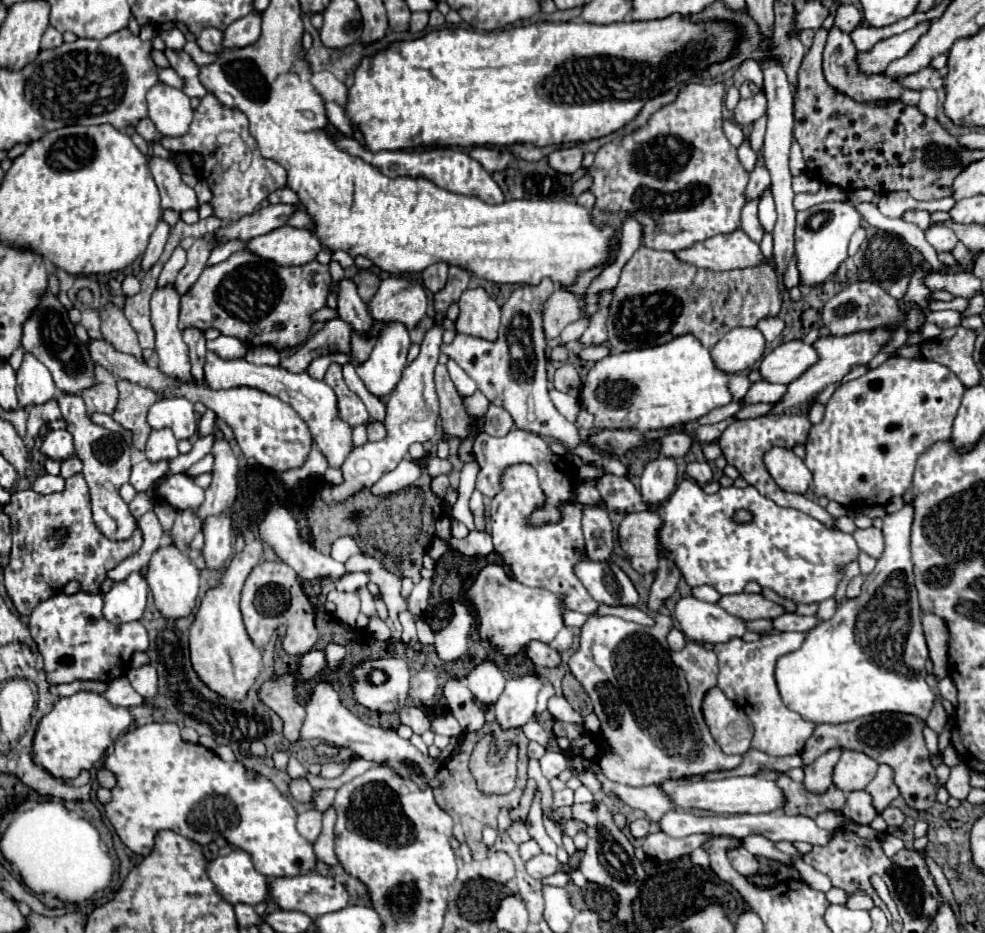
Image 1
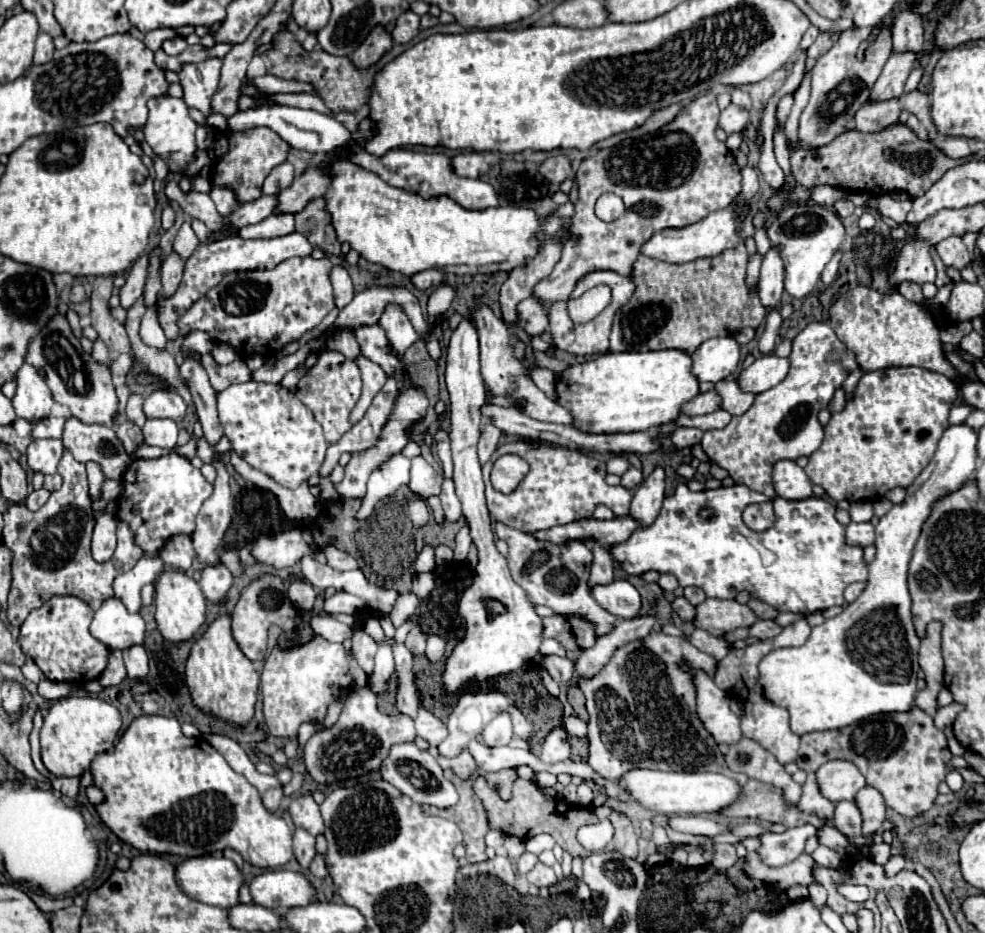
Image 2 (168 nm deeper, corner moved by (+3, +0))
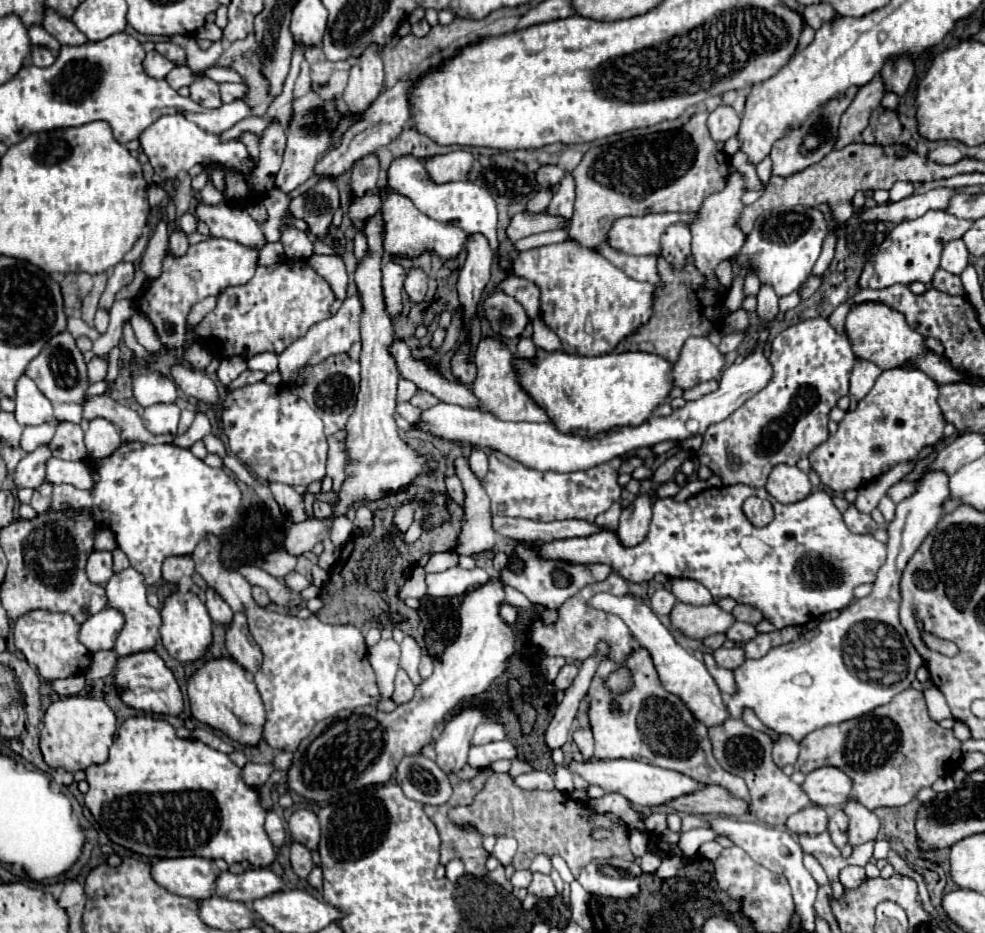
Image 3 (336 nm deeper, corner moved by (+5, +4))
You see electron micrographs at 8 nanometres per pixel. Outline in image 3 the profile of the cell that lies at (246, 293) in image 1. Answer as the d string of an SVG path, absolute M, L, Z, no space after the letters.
M281 259L273 265L259 265L253 279L245 285L223 289L215 309L197 325L199 343L217 359L239 355L251 359L257 353L285 351L295 339L303 337L311 325L331 317L329 307L335 295L329 283L301 259Z

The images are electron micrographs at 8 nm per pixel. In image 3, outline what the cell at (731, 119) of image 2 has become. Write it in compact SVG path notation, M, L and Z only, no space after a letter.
M719 105L715 111L711 111L709 121L707 121L711 137L721 143L727 141L729 137L737 135L739 123L741 123L741 117L729 105Z

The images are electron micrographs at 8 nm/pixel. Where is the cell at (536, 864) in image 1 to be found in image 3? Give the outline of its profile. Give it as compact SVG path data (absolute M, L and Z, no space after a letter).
M533 873L533 881L529 885L529 893L537 895L537 897L555 897L557 889L555 889L555 885L553 885L549 875Z

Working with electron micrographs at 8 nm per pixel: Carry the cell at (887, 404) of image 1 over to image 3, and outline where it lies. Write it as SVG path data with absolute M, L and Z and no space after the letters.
M919 369L883 371L855 411L847 411L839 429L809 455L811 469L823 485L845 493L863 487L899 463L913 461L921 449L935 445L943 435L945 417L937 397L939 385Z

